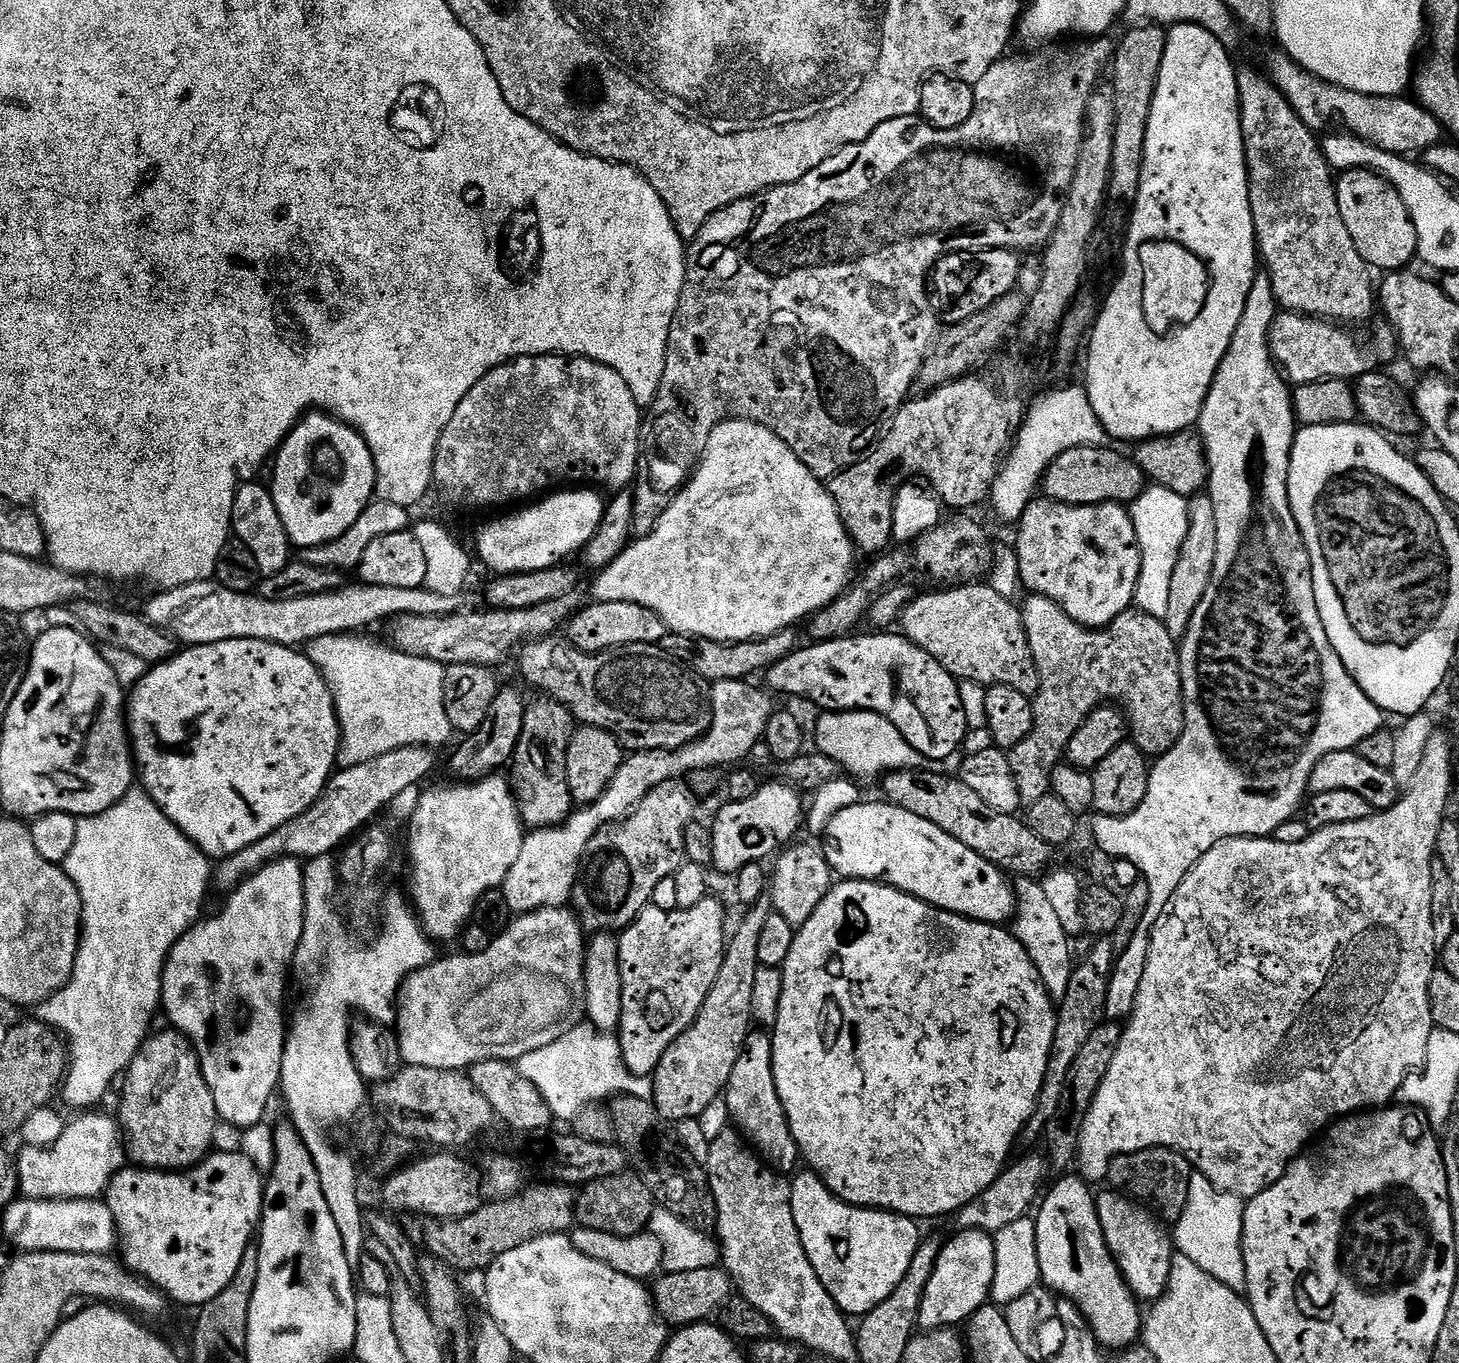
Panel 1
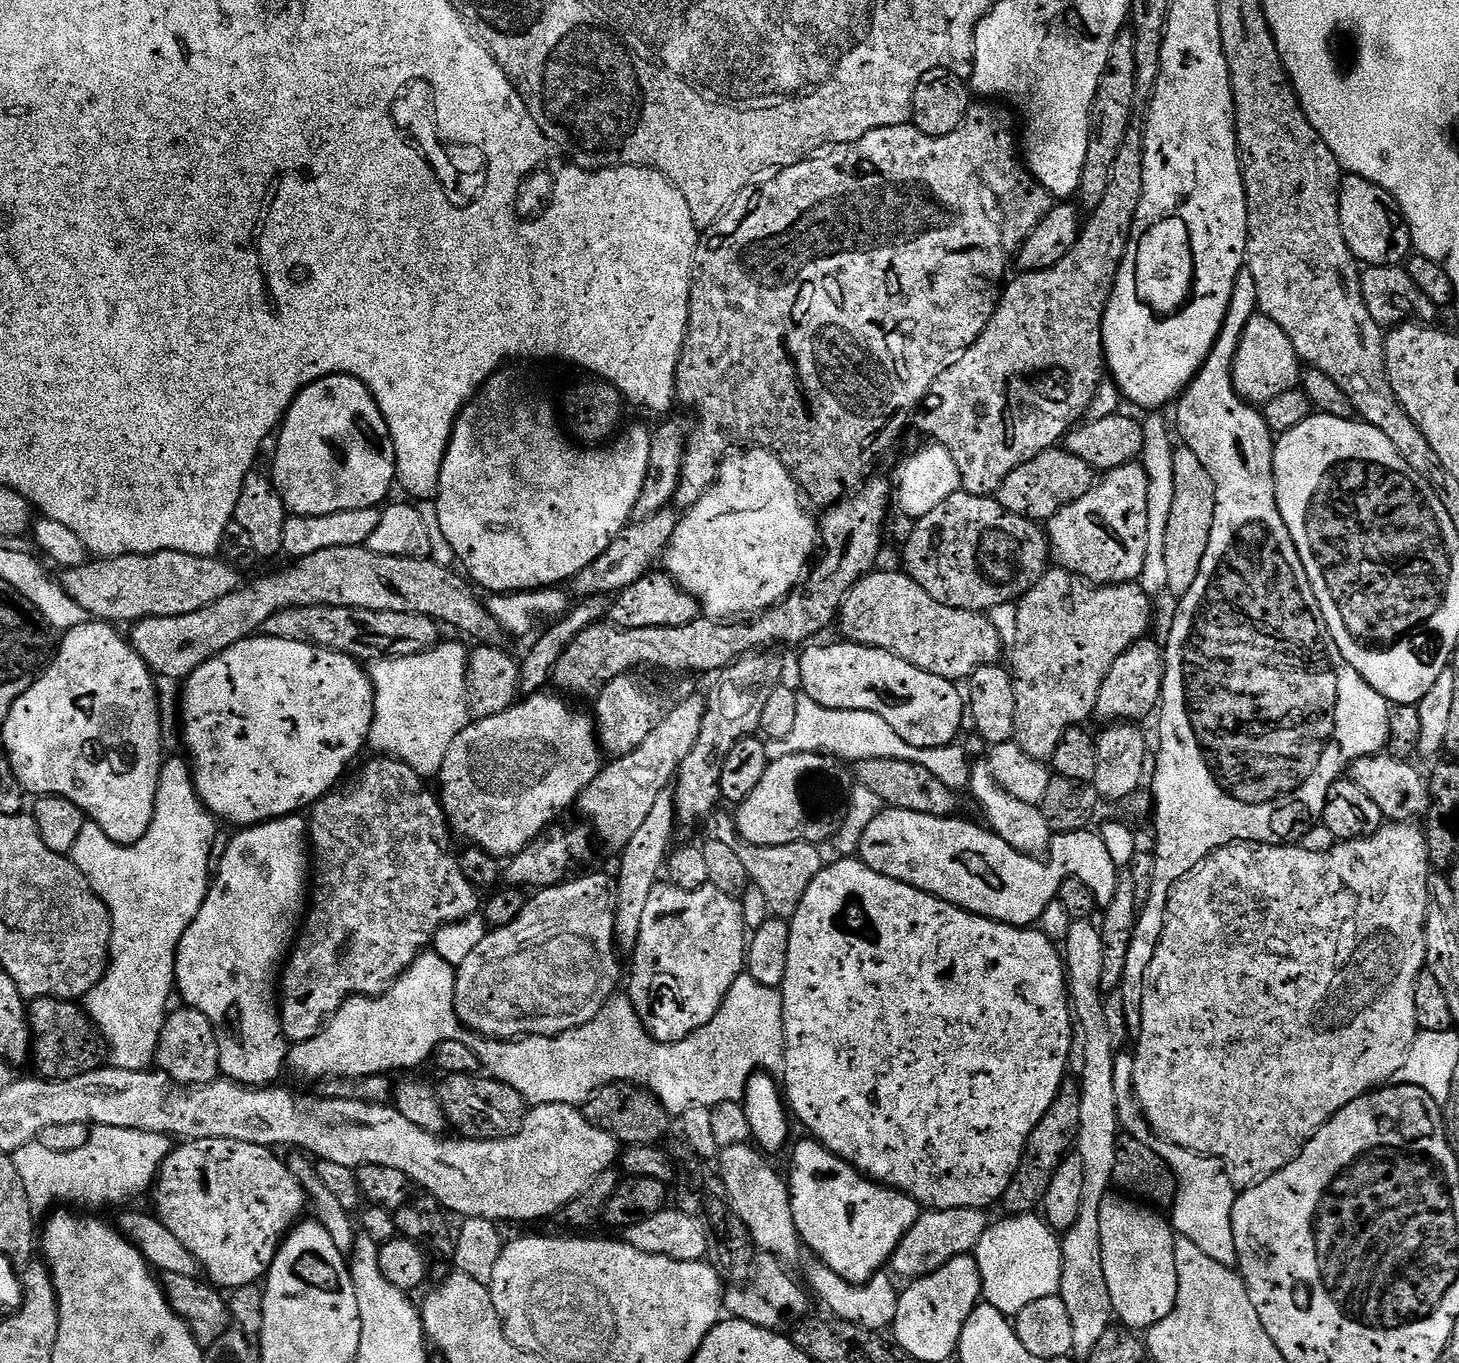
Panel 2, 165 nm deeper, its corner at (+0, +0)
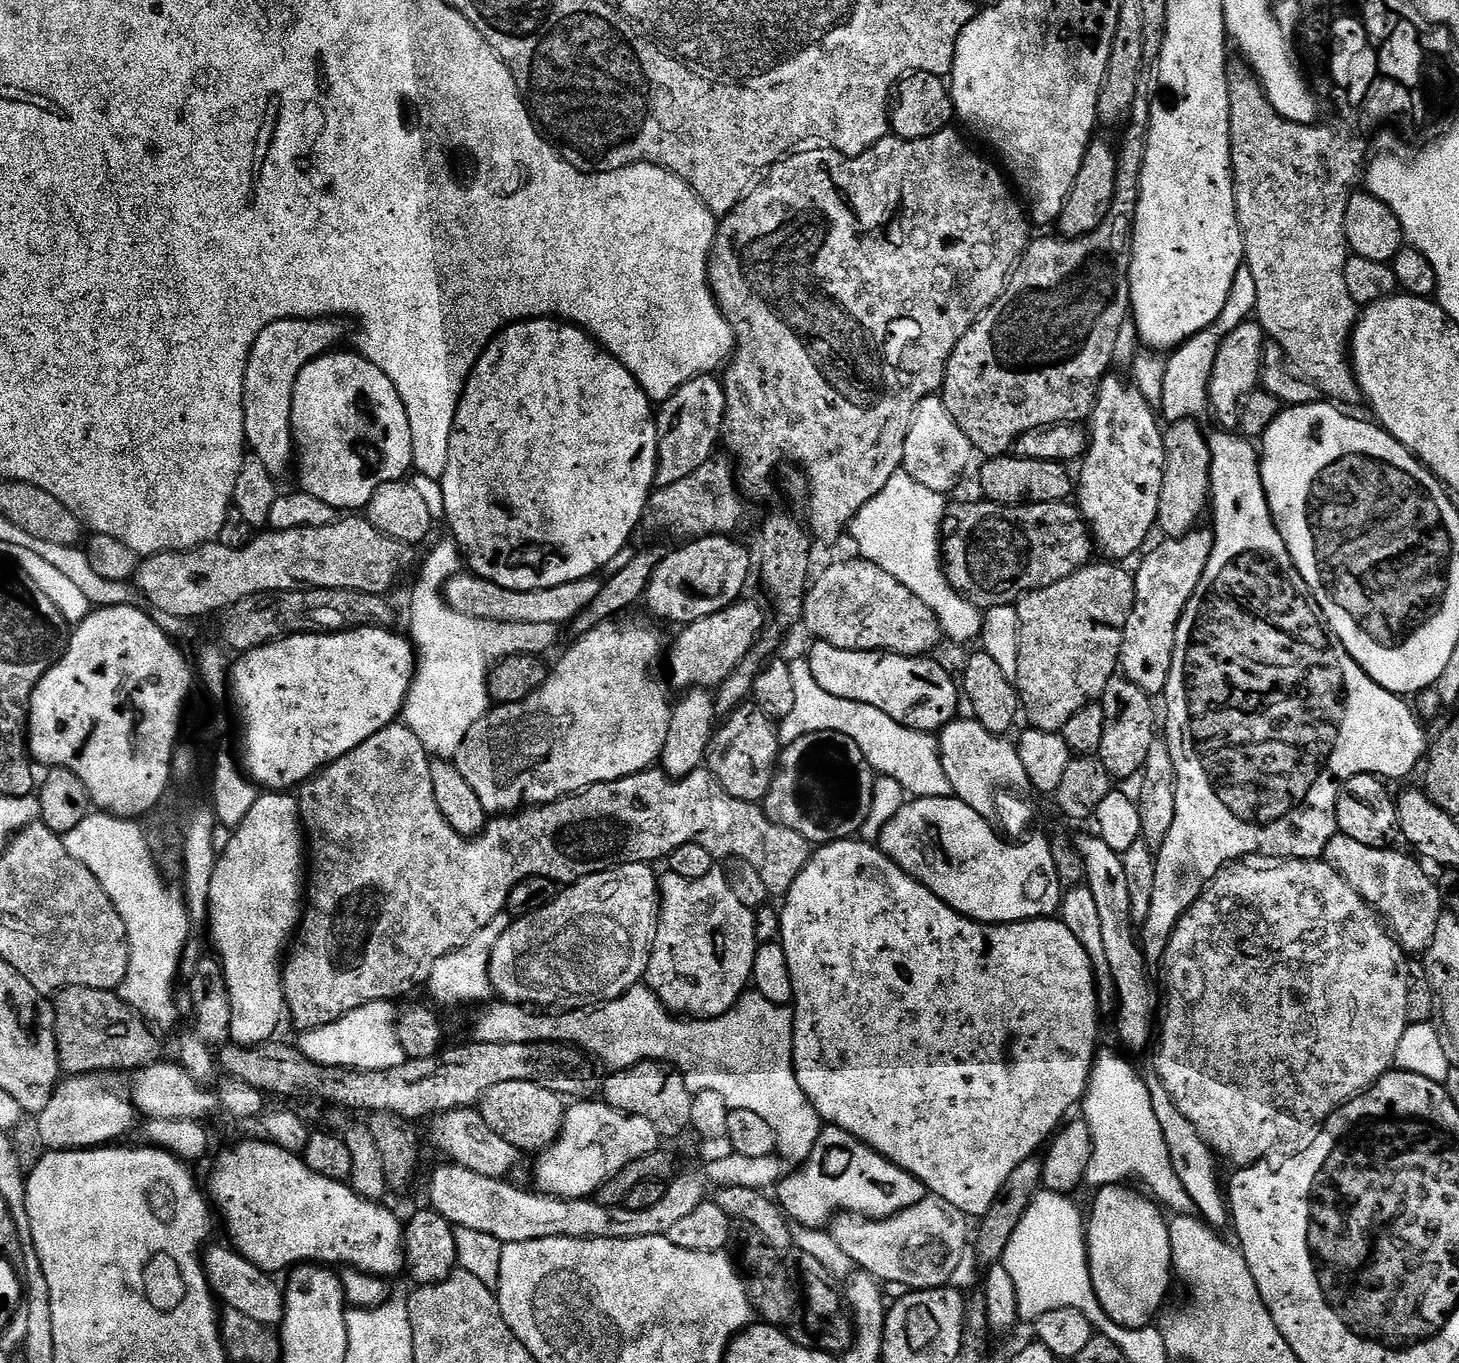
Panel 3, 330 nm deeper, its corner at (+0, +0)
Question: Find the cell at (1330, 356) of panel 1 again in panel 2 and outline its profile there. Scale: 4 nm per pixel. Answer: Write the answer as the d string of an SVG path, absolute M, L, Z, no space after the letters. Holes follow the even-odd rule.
M1263 314L1252 316L1242 330L1242 338L1238 342L1238 350L1232 363L1232 381L1236 393L1251 405L1262 406L1270 402L1270 398L1297 387L1301 380L1302 361L1290 338L1286 338L1282 326Z

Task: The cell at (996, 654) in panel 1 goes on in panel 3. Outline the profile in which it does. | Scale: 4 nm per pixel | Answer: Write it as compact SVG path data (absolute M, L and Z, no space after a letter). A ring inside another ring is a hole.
M863 558L844 560L841 564L832 564L820 577L815 577L804 597L804 614L802 624L808 627L812 638L826 642L830 646L838 646L842 650L855 652L893 652L903 656L923 656L931 653L931 648L942 640L940 623L936 615L898 578L886 574L882 566L874 566L874 562Z

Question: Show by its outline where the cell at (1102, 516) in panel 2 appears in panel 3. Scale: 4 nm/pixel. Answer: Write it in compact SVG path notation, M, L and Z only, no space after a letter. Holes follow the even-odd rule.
M1109 374L1100 383L1090 417L1092 428L1088 451L1082 460L1084 469L1074 492L1095 547L1099 551L1101 548L1112 562L1124 562L1127 556L1134 555L1157 527L1159 491L1164 474L1161 421L1135 383L1125 380Z

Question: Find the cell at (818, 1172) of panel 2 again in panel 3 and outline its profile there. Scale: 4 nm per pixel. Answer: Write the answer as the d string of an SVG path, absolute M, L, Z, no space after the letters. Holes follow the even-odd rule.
M831 1126L821 1127L818 1142L814 1142L814 1150L810 1158L803 1167L793 1172L796 1172L793 1176L792 1173L785 1175L784 1179L776 1185L774 1196L789 1221L809 1230L823 1229L837 1215L838 1210L867 1216L870 1220L884 1220L910 1206L918 1206L918 1202L922 1202L924 1197L929 1195L928 1187L918 1178L914 1178L914 1174L902 1170L897 1164L890 1162L885 1156L878 1154L846 1130Z

